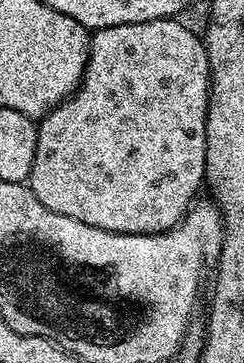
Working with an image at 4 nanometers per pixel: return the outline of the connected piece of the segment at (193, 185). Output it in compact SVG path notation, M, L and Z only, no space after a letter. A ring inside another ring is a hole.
M177 17L157 18L147 22L116 24L112 28L95 30L90 35L90 55L77 90L64 99L52 113L37 123L36 152L30 164L28 185L32 193L52 212L72 216L84 224L115 230L118 234L160 234L182 221L195 201L194 193L201 187L205 176L205 124L209 108L210 72L208 52L203 39L193 34Z

